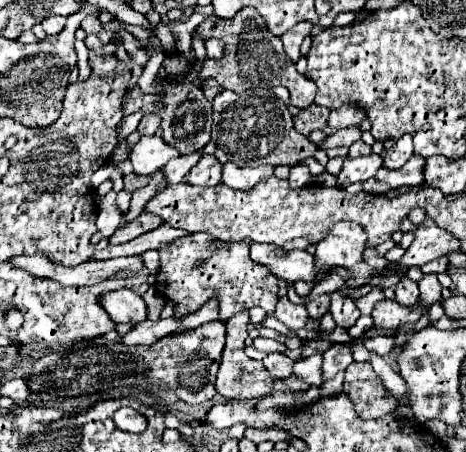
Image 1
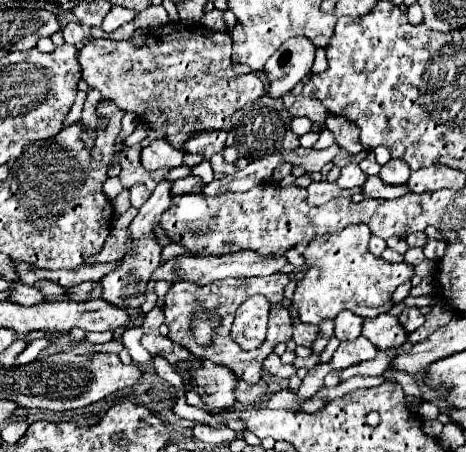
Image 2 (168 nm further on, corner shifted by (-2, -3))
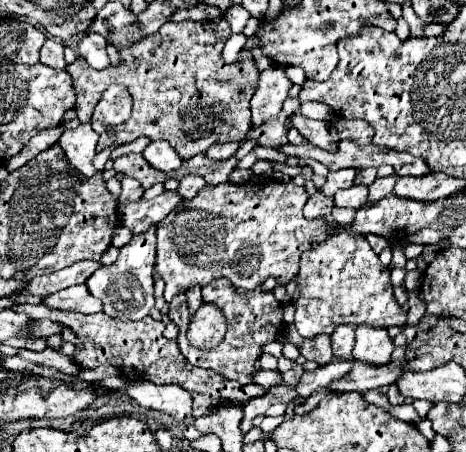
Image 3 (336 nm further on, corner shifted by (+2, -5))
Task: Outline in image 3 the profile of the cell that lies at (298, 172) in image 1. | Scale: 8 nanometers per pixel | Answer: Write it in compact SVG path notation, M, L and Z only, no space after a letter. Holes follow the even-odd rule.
M320 190L308 198L306 206L304 206L304 216L306 218L326 218L328 222L334 222L332 218L332 206L334 206L334 198L322 194Z

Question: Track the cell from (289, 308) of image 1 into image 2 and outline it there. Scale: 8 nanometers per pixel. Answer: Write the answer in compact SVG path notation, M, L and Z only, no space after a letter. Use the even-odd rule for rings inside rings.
M296 322L294 324L294 336L292 340L300 346L308 346L312 348L312 342L318 338L318 332L320 332L320 326L316 324L302 324L302 322Z

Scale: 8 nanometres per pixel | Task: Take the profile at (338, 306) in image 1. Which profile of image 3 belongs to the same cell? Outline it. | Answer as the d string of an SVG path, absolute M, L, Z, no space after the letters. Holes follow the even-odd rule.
M340 324L334 332L332 332L332 350L334 356L338 358L350 358L352 348L354 348L354 326L350 324Z

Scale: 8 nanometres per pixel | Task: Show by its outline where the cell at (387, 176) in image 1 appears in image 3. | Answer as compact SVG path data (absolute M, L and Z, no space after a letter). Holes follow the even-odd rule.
M350 186L350 188L344 188L344 190L338 190L336 196L334 196L334 204L336 206L350 206L350 208L360 208L364 206L368 200L368 186Z

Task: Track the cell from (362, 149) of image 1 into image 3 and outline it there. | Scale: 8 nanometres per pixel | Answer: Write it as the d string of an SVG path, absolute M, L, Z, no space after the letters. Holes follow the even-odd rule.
M364 168L356 174L356 180L354 184L364 184L364 186L370 186L372 182L376 180L376 168Z

